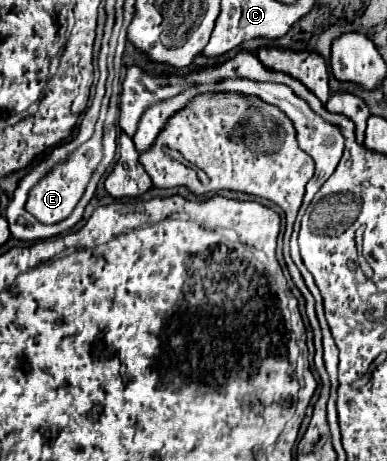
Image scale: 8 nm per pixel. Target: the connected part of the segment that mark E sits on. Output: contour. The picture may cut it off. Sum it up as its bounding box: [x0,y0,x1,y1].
[26,104,106,224]

